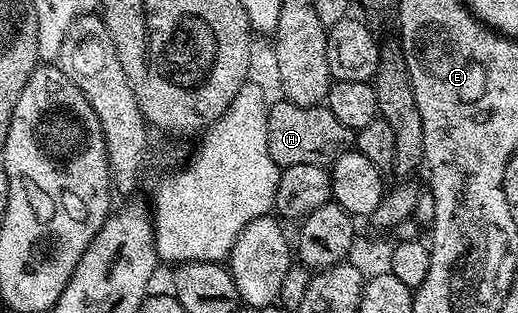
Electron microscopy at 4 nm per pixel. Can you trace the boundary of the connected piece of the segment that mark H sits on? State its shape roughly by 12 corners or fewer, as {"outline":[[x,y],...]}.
{"outline":[[272,102],[269,157],[330,168],[353,132],[325,105]]}

